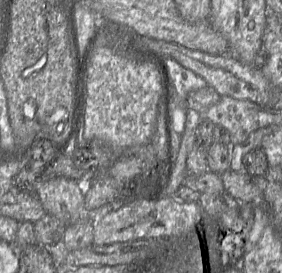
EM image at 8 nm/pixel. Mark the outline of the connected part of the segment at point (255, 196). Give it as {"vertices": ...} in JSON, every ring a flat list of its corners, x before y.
{"vertices":[[228,170,221,175,225,193,230,197,250,204,264,203,265,177,254,177,247,173]]}

